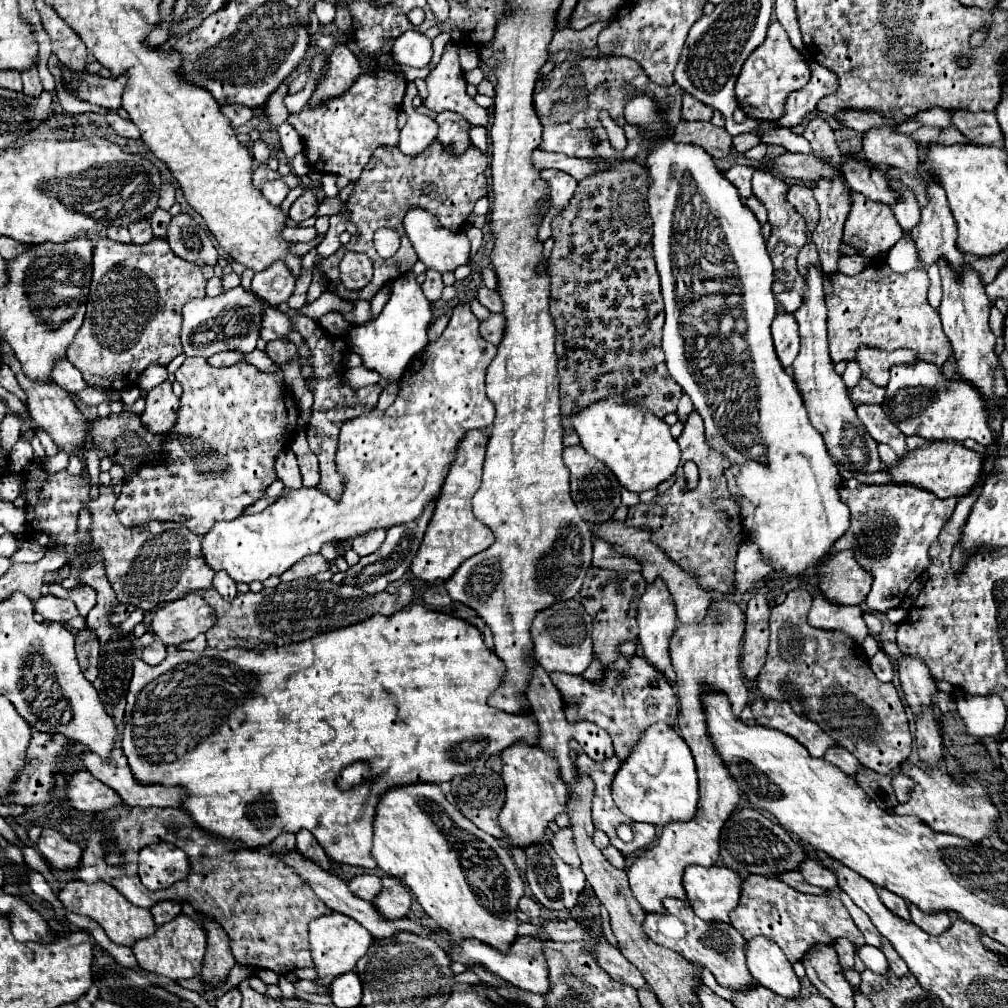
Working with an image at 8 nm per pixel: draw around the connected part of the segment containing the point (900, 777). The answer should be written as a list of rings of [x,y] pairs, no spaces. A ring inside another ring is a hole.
[[[895,774],[893,776],[893,790],[895,790],[895,796],[897,796],[899,802],[907,802],[907,798],[911,794],[911,788],[913,788],[911,778],[907,778],[905,774]]]

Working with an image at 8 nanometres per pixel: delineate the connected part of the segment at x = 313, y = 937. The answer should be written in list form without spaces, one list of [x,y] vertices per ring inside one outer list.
[[[333,912],[329,916],[321,916],[321,918],[313,920],[309,926],[309,940],[311,940],[311,954],[313,954],[315,970],[317,970],[315,982],[321,988],[329,988],[337,976],[353,970],[357,960],[361,956],[365,956],[367,948],[373,942],[371,934],[359,922],[355,922],[349,916],[339,914],[339,912]]]

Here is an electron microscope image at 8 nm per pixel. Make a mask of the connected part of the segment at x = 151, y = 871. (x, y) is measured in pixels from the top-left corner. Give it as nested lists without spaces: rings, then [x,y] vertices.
[[[159,842],[141,850],[139,854],[139,876],[141,882],[151,890],[169,888],[171,884],[187,878],[189,862],[183,850]]]

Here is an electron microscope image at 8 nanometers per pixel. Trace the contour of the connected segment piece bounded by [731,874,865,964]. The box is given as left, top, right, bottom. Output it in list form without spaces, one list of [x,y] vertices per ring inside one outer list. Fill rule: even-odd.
[[[747,876],[741,884],[741,900],[731,912],[733,926],[741,932],[745,940],[755,936],[767,936],[779,944],[787,960],[793,964],[803,958],[803,954],[815,944],[833,944],[837,938],[849,938],[853,944],[863,946],[863,934],[855,926],[853,918],[845,910],[843,902],[837,896],[811,896],[801,894],[783,884],[777,878],[767,876]]]

